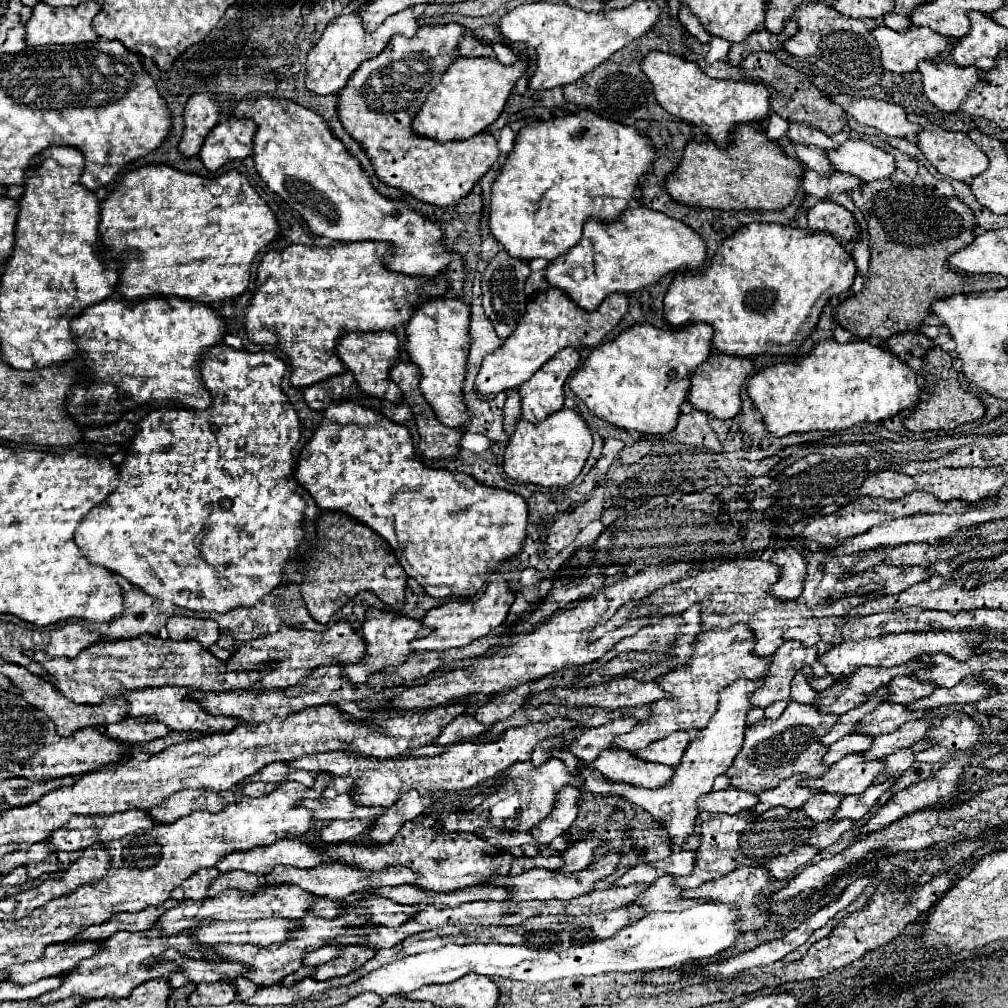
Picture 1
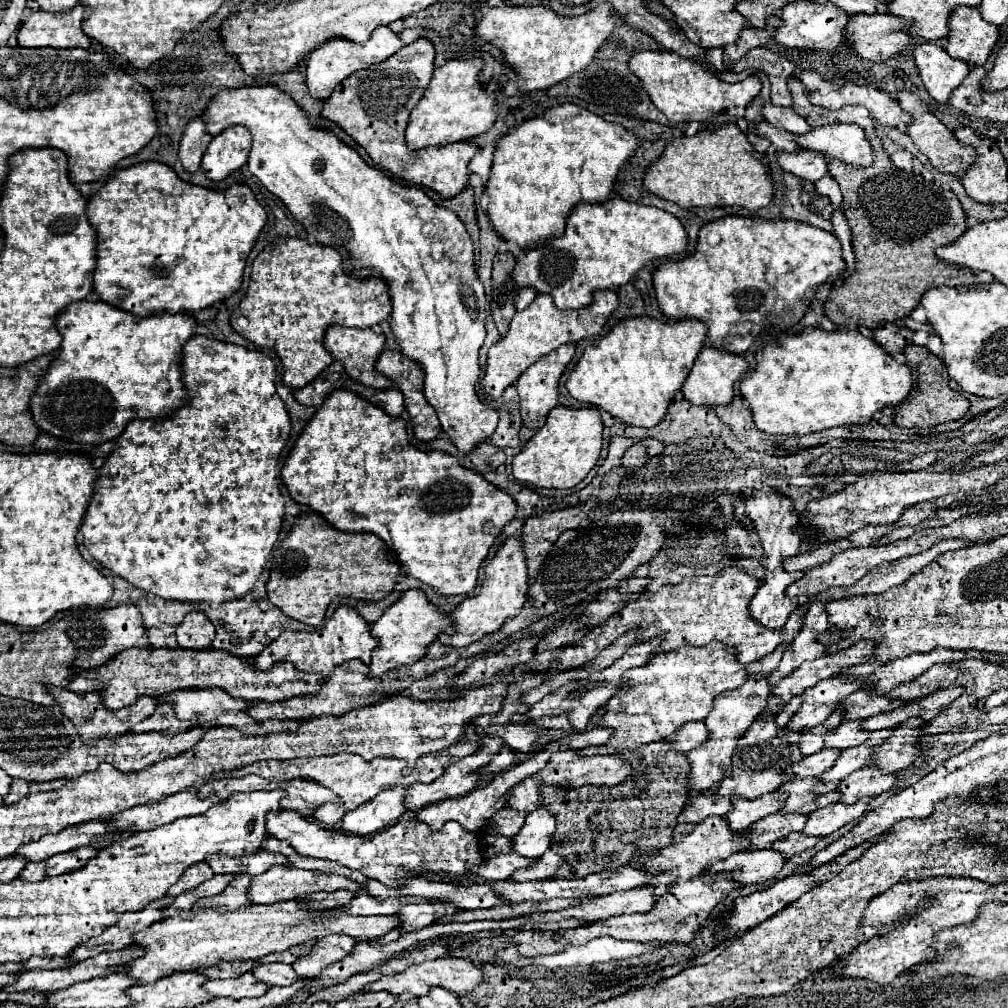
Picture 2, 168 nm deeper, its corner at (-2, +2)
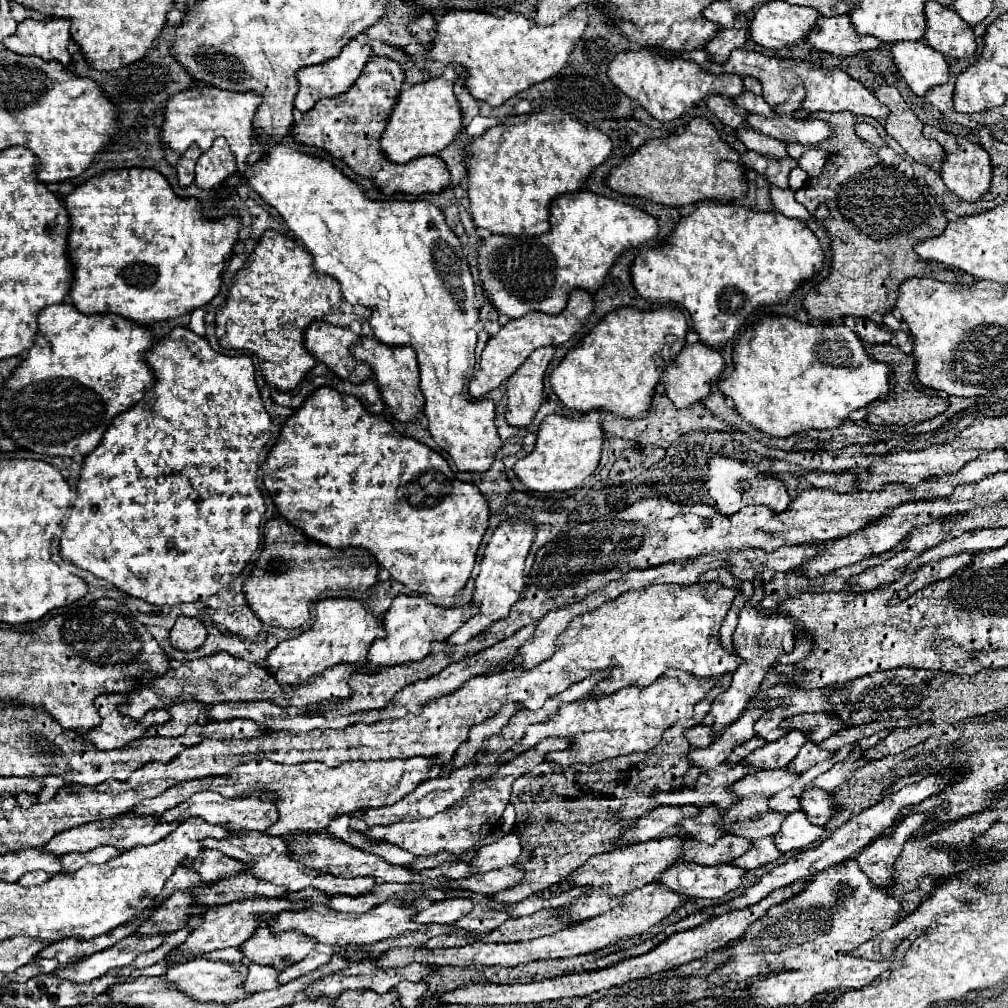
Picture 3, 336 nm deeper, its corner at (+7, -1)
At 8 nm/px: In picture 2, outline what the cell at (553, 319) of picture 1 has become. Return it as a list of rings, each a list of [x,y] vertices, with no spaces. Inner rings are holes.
[[[613,290],[595,292],[593,304],[579,310],[559,310],[549,294],[537,294],[535,300],[525,310],[513,316],[507,336],[503,336],[497,344],[489,348],[487,368],[480,385],[489,396],[499,398],[509,384],[513,384],[533,362],[547,356],[551,350],[569,342],[579,342],[583,338],[601,336],[609,316],[615,312],[617,306],[619,306],[619,296]]]

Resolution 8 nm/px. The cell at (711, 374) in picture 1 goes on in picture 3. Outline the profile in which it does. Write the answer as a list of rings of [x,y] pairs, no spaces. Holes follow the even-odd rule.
[[[700,341],[698,343],[692,343],[692,345],[684,345],[682,351],[676,355],[674,361],[668,363],[668,367],[664,369],[662,377],[660,377],[660,383],[664,385],[666,389],[666,395],[668,399],[676,405],[676,407],[690,407],[692,403],[696,401],[702,401],[710,395],[710,385],[720,379],[724,371],[724,359],[720,357],[720,353],[708,345],[702,345]]]

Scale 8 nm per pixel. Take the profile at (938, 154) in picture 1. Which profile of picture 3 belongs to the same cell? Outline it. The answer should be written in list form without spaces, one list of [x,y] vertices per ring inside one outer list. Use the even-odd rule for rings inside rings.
[[[882,85],[878,91],[874,91],[880,103],[884,103],[890,109],[890,115],[884,119],[886,133],[900,143],[900,147],[922,165],[928,165],[930,169],[938,171],[944,161],[944,151],[940,143],[930,141],[922,135],[922,123],[914,115],[914,111],[904,103],[896,87]]]

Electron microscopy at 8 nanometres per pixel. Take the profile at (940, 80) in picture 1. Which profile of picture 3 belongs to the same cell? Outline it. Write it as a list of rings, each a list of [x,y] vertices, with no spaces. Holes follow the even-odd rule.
[[[898,41],[890,45],[890,55],[916,95],[924,95],[930,87],[948,81],[948,63],[942,53],[930,49],[922,41]]]

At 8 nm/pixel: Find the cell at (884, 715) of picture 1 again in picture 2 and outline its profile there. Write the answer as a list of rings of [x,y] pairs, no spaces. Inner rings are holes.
[[[849,720],[849,722],[843,722],[839,728],[827,732],[825,736],[825,744],[829,748],[841,748],[841,750],[847,750],[847,748],[853,748],[853,746],[859,746],[863,744],[867,738],[869,738],[869,730],[863,730],[861,728],[863,720]]]

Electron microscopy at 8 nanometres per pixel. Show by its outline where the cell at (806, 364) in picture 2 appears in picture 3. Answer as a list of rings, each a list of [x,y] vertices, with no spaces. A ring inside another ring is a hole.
[[[762,317],[754,335],[740,335],[734,345],[734,371],[718,379],[718,389],[732,399],[736,411],[754,427],[772,437],[790,437],[808,429],[840,427],[844,419],[890,391],[890,369],[872,361],[862,341],[844,323],[800,323],[794,317]]]

